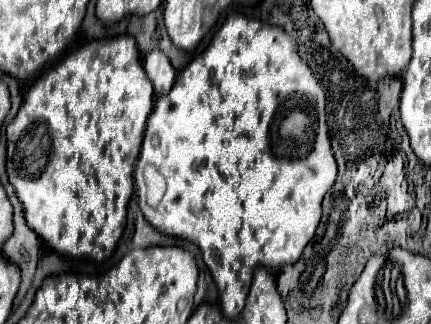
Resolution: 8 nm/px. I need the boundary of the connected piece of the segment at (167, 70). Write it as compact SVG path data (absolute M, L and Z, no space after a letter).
M151 50L149 54L145 54L143 66L145 66L147 78L155 88L155 96L167 94L175 82L175 68L171 66L167 54L163 54L161 50Z

